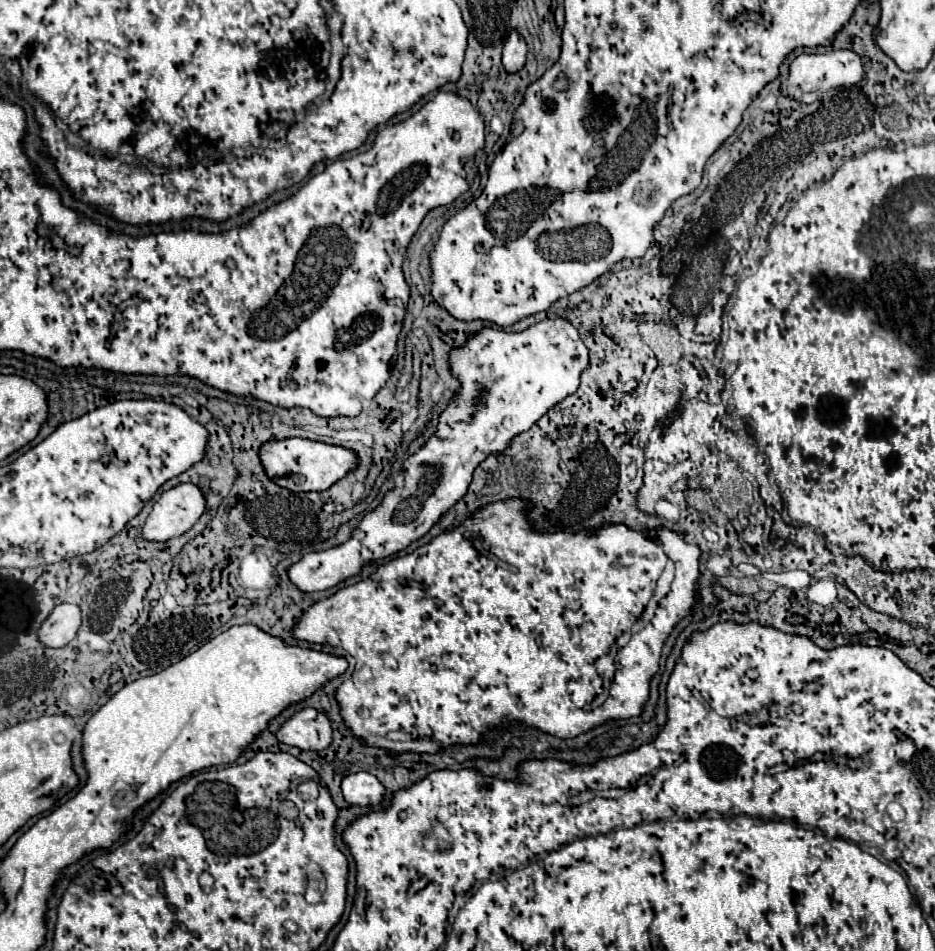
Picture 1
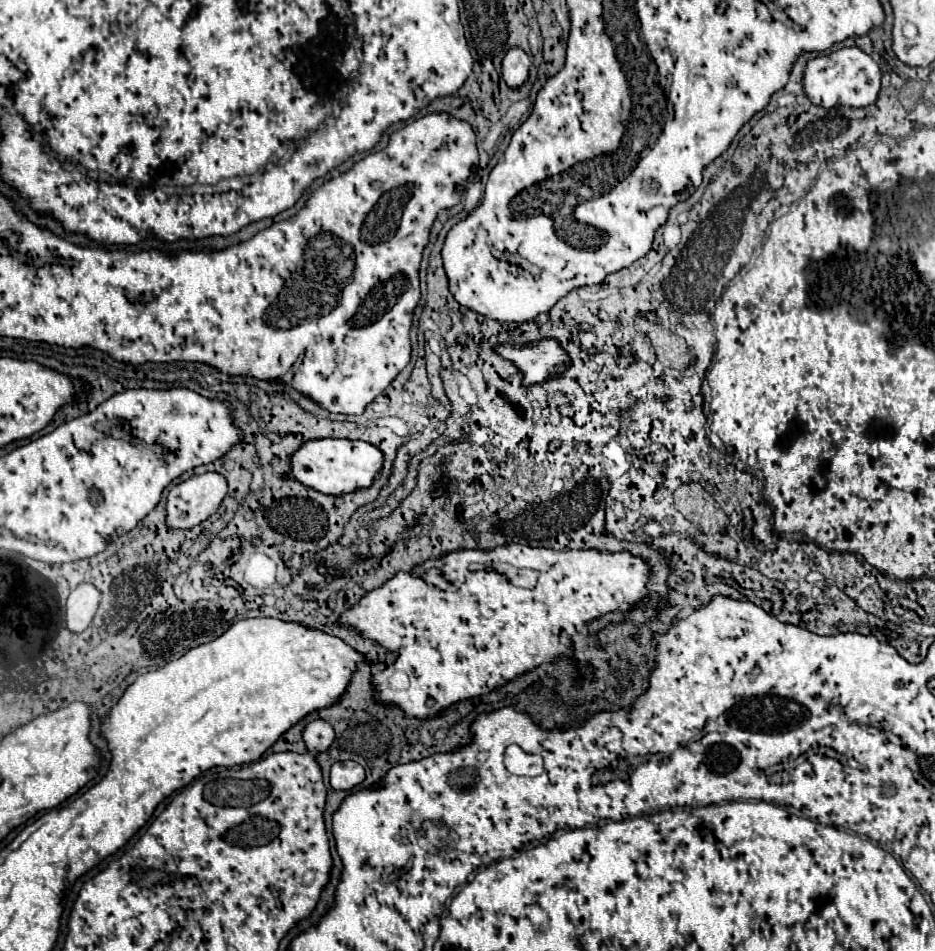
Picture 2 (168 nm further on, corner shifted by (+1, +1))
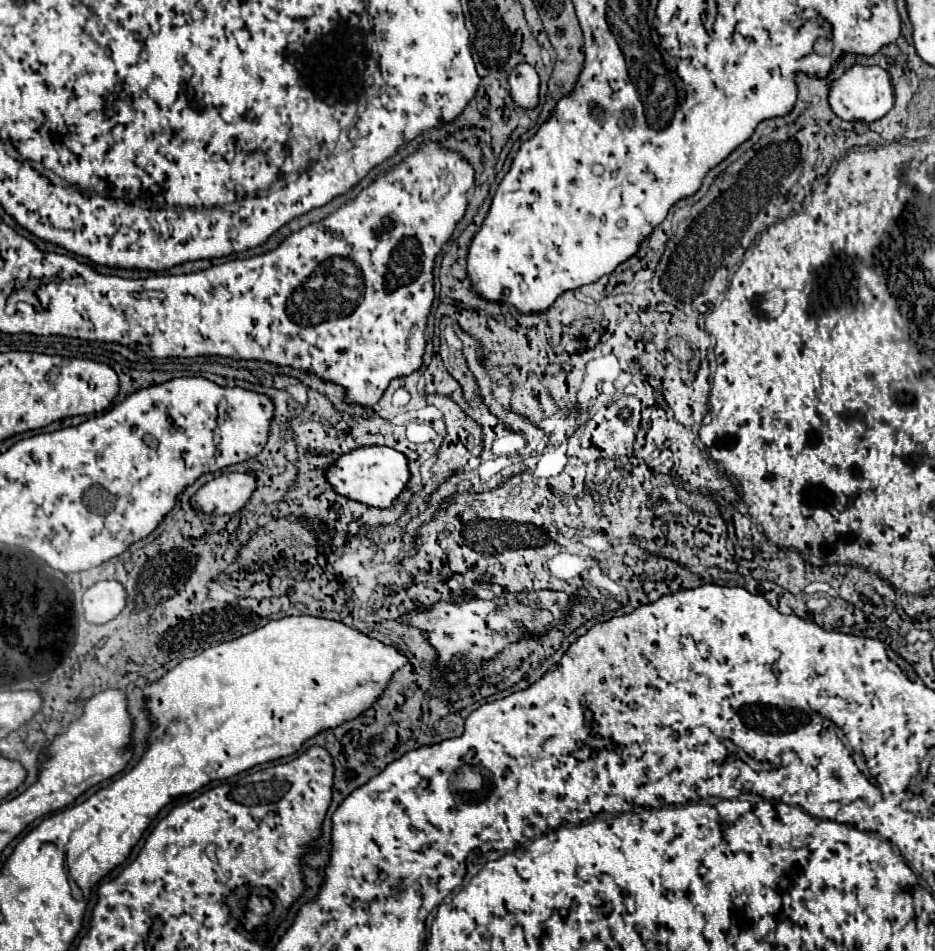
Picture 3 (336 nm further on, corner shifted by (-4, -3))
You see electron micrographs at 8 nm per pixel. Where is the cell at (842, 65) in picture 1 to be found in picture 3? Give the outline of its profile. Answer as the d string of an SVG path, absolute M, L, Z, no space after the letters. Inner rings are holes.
M854 65L850 67L840 79L836 79L830 87L830 107L832 111L844 119L844 121L878 121L882 119L892 107L894 107L894 87L890 83L888 71L882 67L862 67Z

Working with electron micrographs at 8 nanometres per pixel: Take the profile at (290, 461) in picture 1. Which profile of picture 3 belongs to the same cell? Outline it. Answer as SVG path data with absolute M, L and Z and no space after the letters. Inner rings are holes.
M360 447L354 449L346 455L342 455L326 473L328 483L334 487L336 493L370 505L378 509L388 509L392 503L398 499L398 495L406 489L410 481L410 471L408 471L408 459L404 453L390 449L390 447Z

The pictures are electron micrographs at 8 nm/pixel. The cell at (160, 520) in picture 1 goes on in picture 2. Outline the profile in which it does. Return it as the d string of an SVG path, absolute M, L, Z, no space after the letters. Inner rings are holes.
M219 473L193 475L177 483L167 497L167 525L171 529L191 529L217 511L227 495L227 483Z

